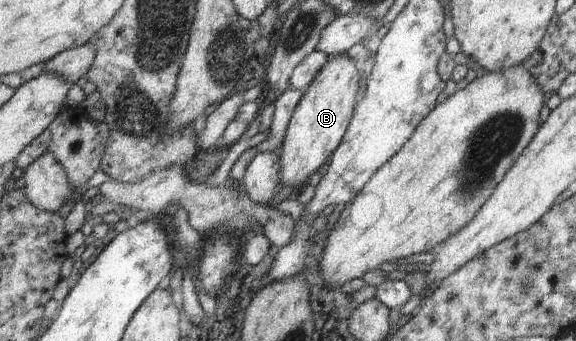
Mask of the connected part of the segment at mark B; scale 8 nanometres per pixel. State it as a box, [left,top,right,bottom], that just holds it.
[280,53,360,192]

